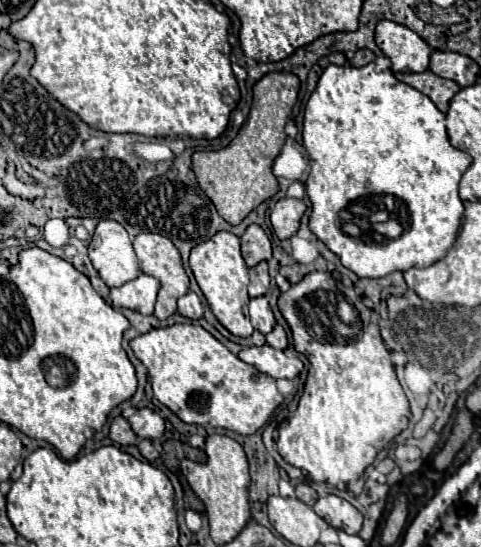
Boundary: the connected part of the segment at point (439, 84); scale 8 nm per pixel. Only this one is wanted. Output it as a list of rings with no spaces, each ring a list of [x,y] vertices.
[[[425,70],[421,74],[395,74],[395,76],[401,82],[405,82],[405,84],[417,88],[419,92],[423,92],[425,96],[429,96],[441,112],[447,112],[451,98],[461,90],[461,86],[457,82],[441,78],[441,76],[433,74],[431,70]]]

